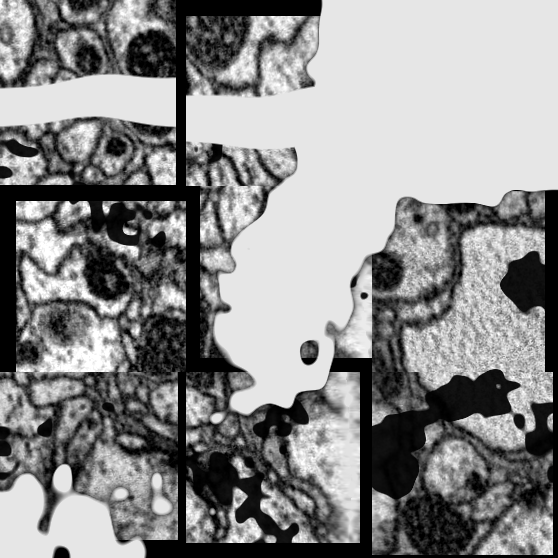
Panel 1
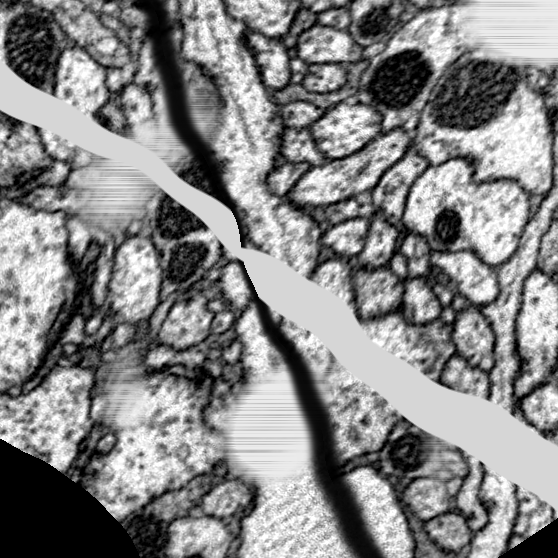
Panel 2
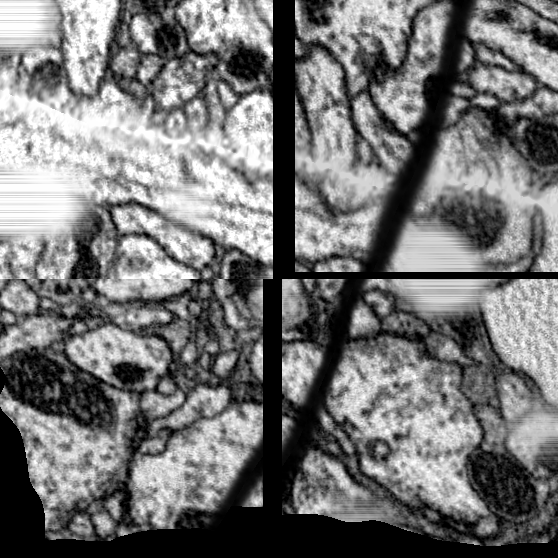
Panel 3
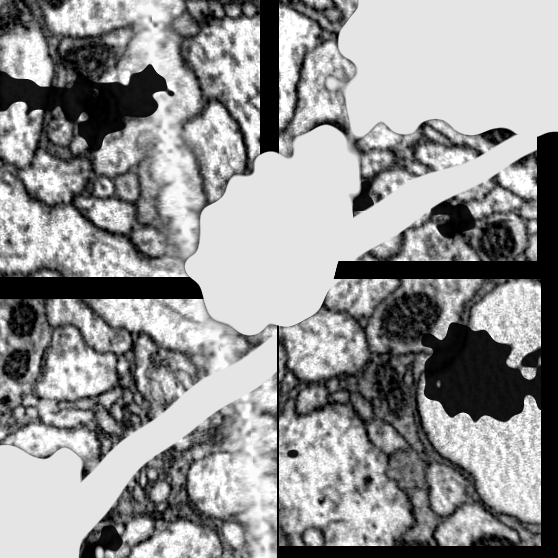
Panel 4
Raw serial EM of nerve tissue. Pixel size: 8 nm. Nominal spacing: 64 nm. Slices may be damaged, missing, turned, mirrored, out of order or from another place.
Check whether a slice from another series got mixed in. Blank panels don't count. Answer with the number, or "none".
none

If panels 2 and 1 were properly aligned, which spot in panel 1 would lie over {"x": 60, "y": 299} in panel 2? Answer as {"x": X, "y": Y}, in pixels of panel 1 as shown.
{"x": 166, "y": 462}

